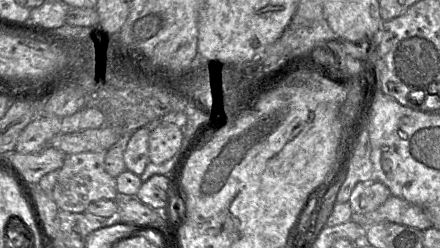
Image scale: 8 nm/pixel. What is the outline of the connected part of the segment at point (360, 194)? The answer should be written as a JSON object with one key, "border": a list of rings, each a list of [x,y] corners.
{"border":[[[368,180],[358,183],[349,199],[349,204],[355,215],[363,215],[373,211],[391,196],[390,189],[378,180]]]}

